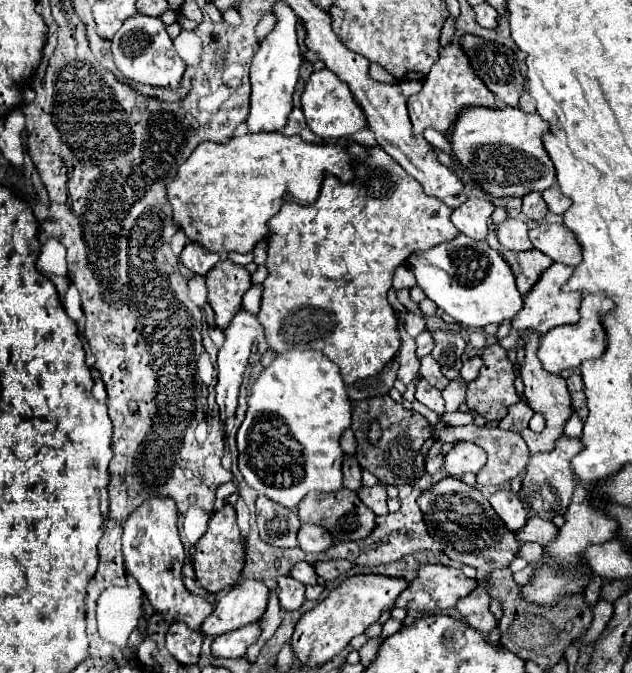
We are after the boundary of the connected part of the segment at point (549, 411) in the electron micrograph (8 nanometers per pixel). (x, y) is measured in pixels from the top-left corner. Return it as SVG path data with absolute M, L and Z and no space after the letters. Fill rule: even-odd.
M520 332L520 340L524 342L524 364L520 368L520 378L524 382L524 394L526 394L526 400L528 400L528 406L536 412L542 412L544 418L546 418L546 428L544 432L540 434L534 434L530 430L524 430L522 432L522 438L526 440L528 448L530 448L530 454L534 452L548 452L554 448L554 442L562 436L562 428L564 428L564 422L566 418L570 416L570 394L566 390L566 382L560 374L550 374L542 368L542 362L538 360L536 356L536 350L538 350L538 334L536 332Z

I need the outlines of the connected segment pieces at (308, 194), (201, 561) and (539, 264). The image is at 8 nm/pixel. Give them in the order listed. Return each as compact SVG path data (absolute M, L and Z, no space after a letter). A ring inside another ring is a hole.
M280 132L274 134L246 134L240 138L230 138L226 144L216 142L202 142L190 158L178 168L178 174L174 180L166 184L168 202L172 206L172 222L174 226L180 226L180 230L188 236L190 242L200 244L202 248L218 254L226 252L240 252L248 254L254 250L258 242L262 242L268 234L268 220L280 210L284 202L296 202L296 204L314 204L320 192L322 184L322 172L330 172L338 176L342 182L352 180L352 158L364 158L366 148L350 142L348 150L344 150L340 144L306 144L298 136L282 136Z
M222 506L220 510L216 510L212 514L206 534L196 544L196 552L192 558L192 564L196 570L196 580L208 592L220 594L238 582L242 568L244 568L244 558L246 558L246 554L244 554L240 530L236 526L236 510L234 510L234 506Z
M502 250L502 256L510 262L512 274L516 276L516 286L522 292L522 296L526 296L530 288L534 288L534 284L538 282L538 276L542 276L542 272L552 264L552 258L548 258L540 250L532 250L532 252Z

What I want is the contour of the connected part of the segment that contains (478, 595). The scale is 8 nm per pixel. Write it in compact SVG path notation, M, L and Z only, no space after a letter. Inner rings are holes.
M484 580L478 582L478 588L470 596L464 596L462 600L458 600L456 612L466 624L470 624L472 628L484 634L492 632L498 624L496 616L490 612L490 596L486 592Z

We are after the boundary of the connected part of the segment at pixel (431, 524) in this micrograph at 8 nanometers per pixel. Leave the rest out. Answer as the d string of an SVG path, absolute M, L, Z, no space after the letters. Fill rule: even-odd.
M444 478L420 494L418 506L422 508L430 536L442 546L444 554L450 560L474 566L478 576L486 576L486 572L504 568L516 558L520 548L516 536L498 518L478 488L468 486L458 478Z

